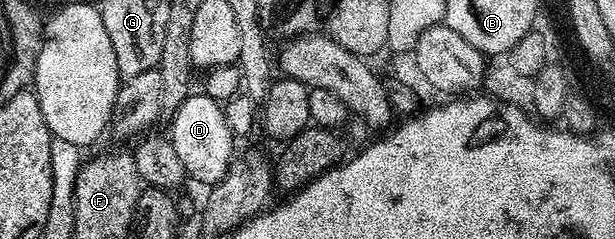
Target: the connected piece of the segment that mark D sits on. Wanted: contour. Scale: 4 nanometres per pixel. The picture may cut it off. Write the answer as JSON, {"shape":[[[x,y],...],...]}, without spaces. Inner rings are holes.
{"shape":[[[190,94],[169,121],[168,138],[176,150],[176,158],[184,162],[184,170],[191,181],[199,180],[205,186],[218,184],[228,174],[235,159],[236,137],[228,126],[223,105],[205,94]]]}

